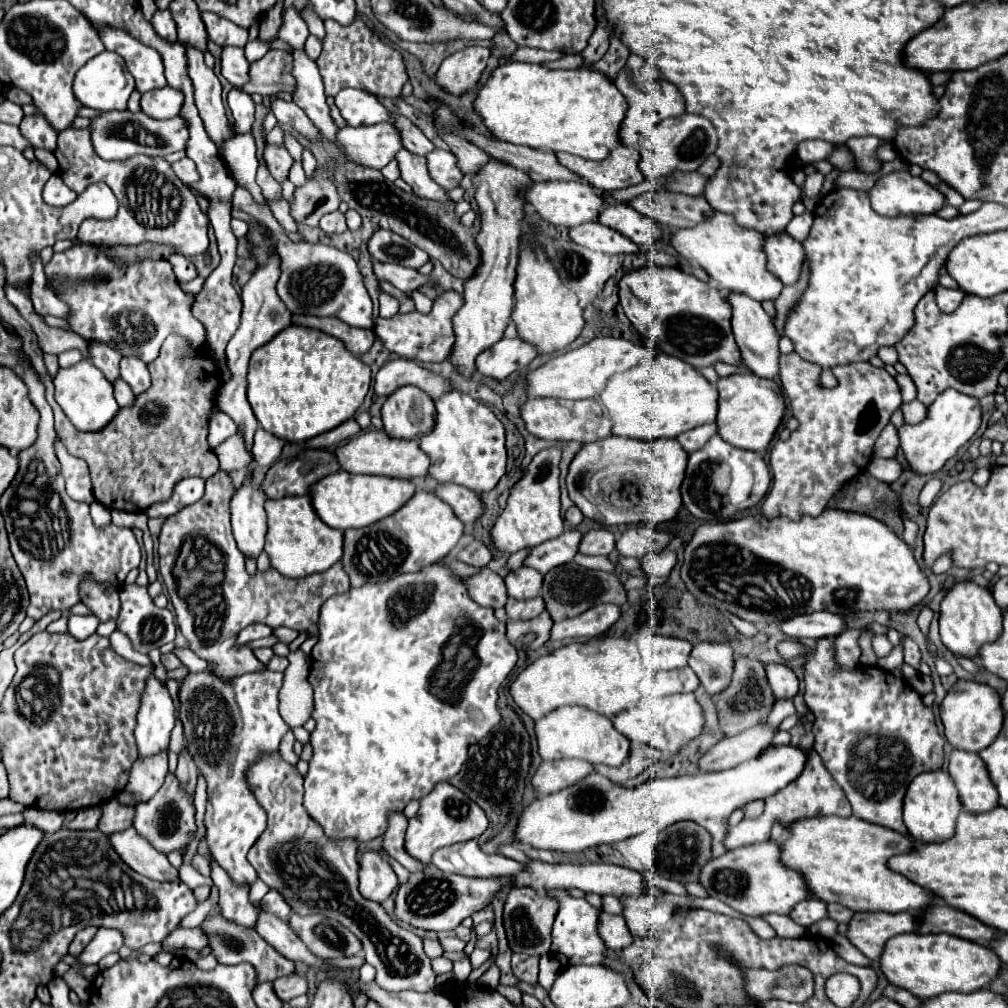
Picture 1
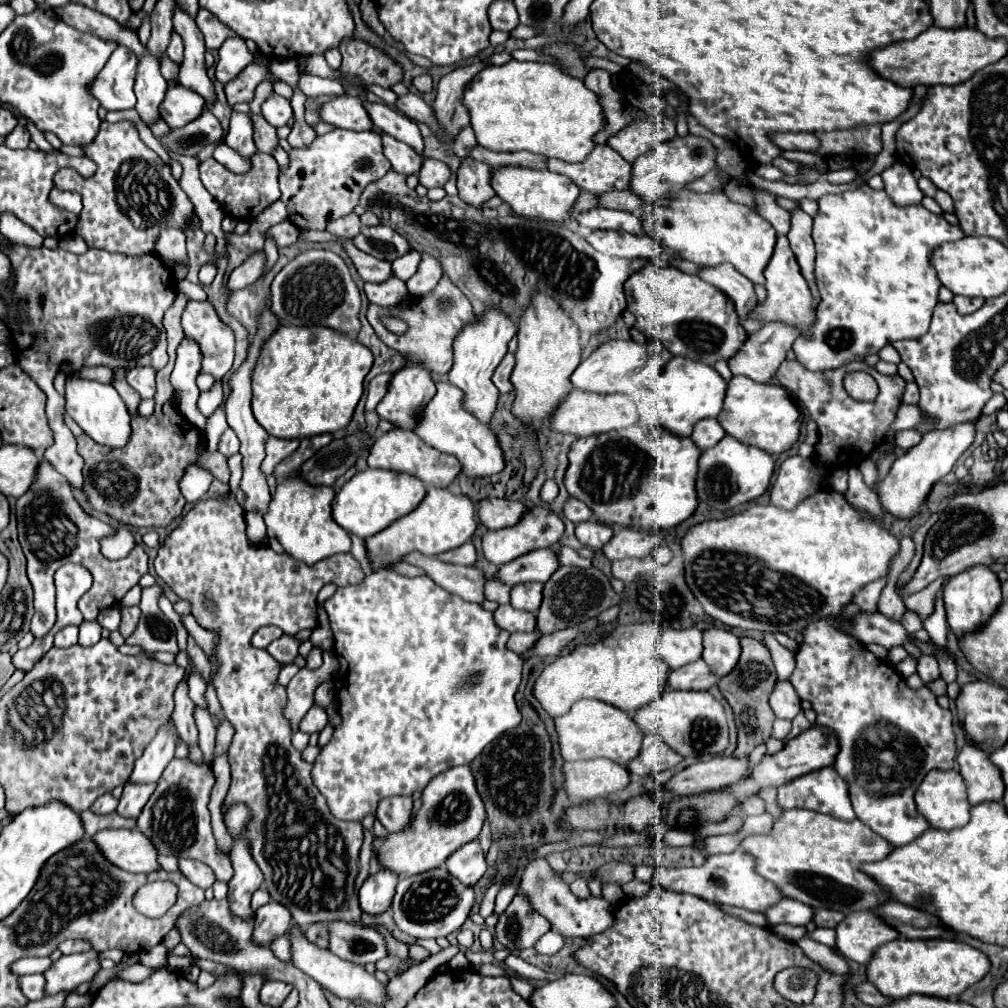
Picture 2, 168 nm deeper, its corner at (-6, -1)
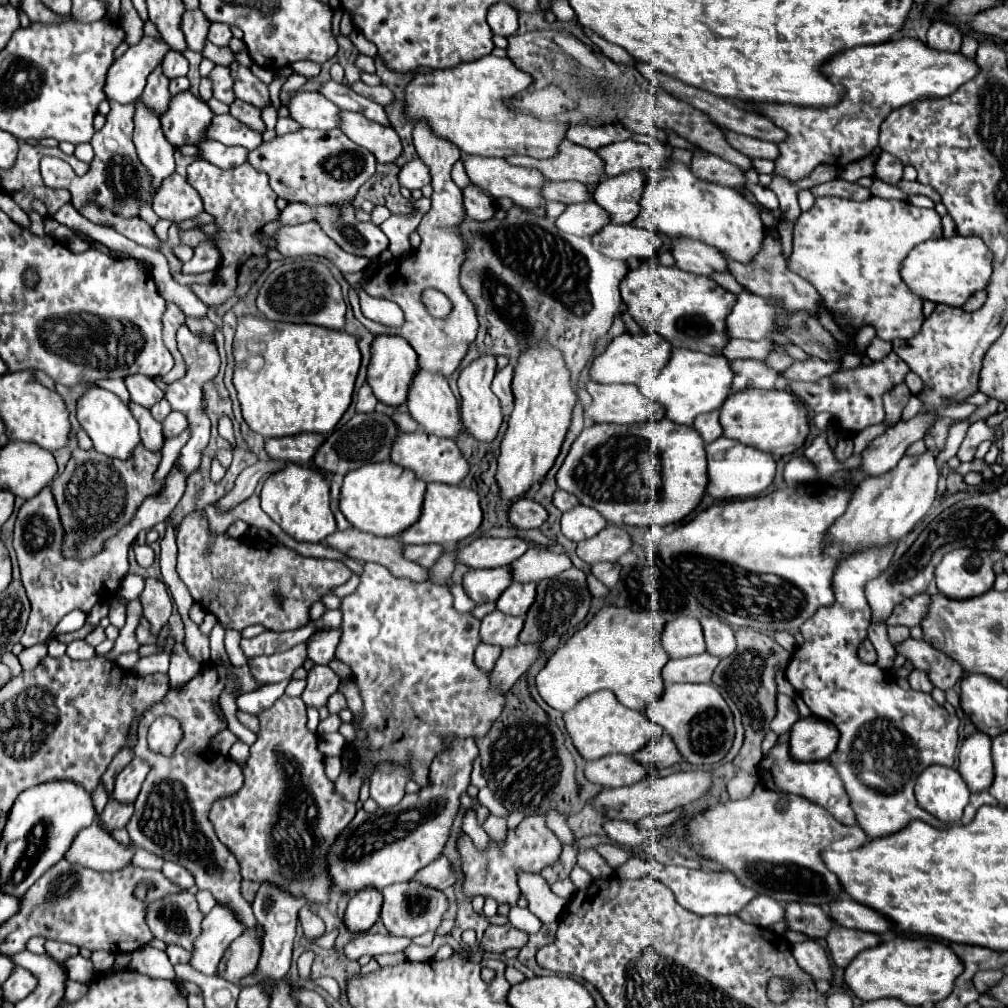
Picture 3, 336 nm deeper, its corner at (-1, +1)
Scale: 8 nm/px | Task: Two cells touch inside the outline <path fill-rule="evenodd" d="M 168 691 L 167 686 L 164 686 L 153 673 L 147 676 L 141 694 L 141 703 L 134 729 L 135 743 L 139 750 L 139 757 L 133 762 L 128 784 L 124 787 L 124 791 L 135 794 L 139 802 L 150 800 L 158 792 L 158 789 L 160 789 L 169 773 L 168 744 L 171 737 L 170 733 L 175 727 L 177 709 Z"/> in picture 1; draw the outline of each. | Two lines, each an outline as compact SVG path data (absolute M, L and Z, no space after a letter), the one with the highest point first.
M153 673L147 676L134 729L139 757L157 754L169 747L177 709L168 691Z
M164 749L151 756L138 757L133 762L124 791L135 794L139 802L150 800L158 792L169 773L168 753L169 750Z

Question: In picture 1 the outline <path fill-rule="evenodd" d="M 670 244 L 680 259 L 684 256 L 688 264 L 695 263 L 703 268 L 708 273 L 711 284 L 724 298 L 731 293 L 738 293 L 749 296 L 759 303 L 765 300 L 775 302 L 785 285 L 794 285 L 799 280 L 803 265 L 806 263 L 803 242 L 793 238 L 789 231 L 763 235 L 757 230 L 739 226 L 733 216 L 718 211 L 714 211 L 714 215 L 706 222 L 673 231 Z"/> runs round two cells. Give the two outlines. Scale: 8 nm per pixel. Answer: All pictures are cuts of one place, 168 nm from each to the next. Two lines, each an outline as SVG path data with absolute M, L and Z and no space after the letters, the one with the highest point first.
M714 211L714 215L706 222L673 231L670 244L680 259L684 256L688 264L695 263L703 268L711 284L724 298L731 293L738 293L759 303L765 300L775 302L785 285L767 270L764 241L765 235L757 230L739 226L730 214Z
M780 231L765 235L763 249L766 253L767 270L784 285L794 285L806 263L803 242L793 238L789 231Z

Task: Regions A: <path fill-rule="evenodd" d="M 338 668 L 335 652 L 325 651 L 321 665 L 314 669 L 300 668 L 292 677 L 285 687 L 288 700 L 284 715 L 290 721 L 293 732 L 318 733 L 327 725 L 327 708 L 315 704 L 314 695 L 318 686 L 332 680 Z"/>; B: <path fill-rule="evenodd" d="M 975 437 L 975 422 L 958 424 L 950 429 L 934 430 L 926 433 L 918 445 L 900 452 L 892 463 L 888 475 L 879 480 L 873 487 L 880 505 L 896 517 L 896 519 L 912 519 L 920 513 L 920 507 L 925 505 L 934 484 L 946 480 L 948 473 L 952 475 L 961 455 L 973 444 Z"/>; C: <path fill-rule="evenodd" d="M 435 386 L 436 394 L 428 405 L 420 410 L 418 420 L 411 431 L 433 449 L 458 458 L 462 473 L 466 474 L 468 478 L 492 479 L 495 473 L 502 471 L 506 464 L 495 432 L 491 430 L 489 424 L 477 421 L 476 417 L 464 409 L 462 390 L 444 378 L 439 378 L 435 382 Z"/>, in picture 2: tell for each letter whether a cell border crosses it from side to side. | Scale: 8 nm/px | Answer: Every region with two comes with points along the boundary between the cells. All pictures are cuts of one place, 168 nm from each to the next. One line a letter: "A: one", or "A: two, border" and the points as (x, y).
A: two, border (315, 704), (299, 721), (299, 729)
B: one
C: one

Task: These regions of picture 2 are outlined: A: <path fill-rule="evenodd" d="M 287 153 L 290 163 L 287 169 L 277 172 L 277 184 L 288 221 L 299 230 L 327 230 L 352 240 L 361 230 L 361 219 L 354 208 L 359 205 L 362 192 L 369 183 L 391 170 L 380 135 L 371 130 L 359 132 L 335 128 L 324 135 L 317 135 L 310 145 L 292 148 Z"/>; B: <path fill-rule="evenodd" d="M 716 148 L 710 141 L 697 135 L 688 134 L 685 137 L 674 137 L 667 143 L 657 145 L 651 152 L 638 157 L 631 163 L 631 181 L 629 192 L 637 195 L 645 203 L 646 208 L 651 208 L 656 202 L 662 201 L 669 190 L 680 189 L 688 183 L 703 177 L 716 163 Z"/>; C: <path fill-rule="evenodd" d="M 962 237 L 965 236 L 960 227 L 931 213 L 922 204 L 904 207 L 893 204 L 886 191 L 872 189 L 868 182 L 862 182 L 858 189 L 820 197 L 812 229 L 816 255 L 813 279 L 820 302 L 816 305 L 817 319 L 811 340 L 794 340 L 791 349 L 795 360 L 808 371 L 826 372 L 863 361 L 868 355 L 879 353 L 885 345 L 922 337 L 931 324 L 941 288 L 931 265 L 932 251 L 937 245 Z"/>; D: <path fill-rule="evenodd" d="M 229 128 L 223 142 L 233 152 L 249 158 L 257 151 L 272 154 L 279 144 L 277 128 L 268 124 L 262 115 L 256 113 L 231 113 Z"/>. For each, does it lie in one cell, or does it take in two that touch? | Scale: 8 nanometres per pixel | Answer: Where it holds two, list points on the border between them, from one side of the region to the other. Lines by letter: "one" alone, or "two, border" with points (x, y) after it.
A: two, border (353, 212), (336, 218), (326, 227), (327, 229)
B: one
C: one
D: two, border (249, 113), (248, 118), (251, 121), (252, 139), (257, 150)

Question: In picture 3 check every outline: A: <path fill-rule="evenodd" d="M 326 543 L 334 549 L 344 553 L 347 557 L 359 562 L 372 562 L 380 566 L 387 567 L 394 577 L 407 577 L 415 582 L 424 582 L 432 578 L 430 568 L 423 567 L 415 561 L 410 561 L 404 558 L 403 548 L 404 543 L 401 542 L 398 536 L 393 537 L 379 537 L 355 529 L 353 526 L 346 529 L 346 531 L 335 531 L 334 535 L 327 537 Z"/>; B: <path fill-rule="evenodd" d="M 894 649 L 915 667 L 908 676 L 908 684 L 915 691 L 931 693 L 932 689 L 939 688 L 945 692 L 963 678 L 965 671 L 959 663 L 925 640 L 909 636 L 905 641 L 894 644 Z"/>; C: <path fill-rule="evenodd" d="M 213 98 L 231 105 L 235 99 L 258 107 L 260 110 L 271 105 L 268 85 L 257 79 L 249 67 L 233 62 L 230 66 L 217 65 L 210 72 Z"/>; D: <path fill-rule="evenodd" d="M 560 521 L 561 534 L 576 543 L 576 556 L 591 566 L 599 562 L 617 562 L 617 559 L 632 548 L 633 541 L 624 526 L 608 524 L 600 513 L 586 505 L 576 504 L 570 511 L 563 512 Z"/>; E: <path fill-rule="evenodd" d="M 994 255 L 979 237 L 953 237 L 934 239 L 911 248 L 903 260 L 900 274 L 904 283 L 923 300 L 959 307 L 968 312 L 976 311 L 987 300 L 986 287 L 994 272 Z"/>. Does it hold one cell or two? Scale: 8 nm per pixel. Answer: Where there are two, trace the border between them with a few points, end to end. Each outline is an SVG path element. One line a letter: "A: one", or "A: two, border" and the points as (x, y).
A: one
B: two, border (915, 668), (922, 670), (934, 687)
C: two, border (230, 66), (229, 69), (233, 80), (231, 89), (236, 97)
D: two, border (607, 523), (594, 535), (576, 544)
E: two, border (985, 290), (977, 290), (959, 307)

